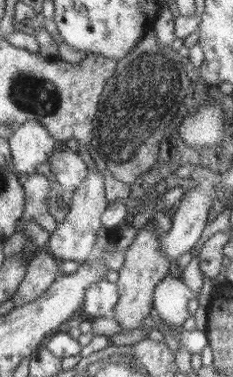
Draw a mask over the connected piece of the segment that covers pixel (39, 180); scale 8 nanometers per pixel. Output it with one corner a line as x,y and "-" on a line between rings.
34,173
21,180
26,202
23,217
38,223
50,234
57,228
57,223
50,215
48,206
48,191
53,182
55,182
53,174
48,177

